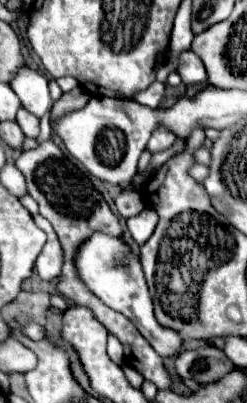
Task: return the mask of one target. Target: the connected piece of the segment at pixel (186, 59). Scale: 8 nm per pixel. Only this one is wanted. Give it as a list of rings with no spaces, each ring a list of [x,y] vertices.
[[[186,50],[186,52],[180,54],[180,58],[178,58],[178,74],[180,74],[180,78],[182,78],[182,82],[186,86],[208,82],[206,68],[204,68],[202,60],[192,50]]]

